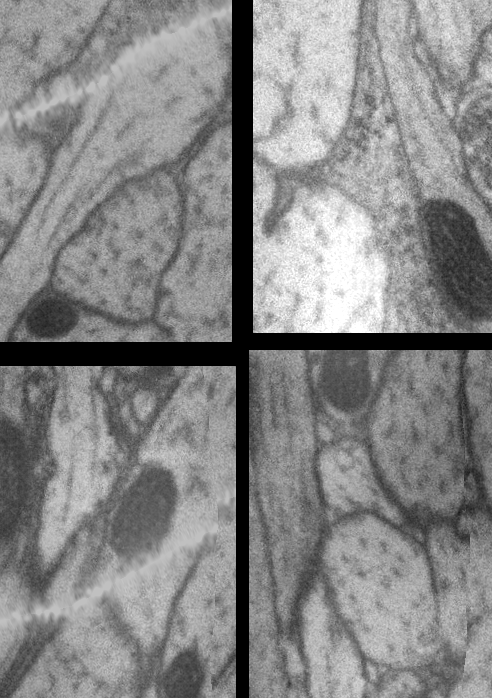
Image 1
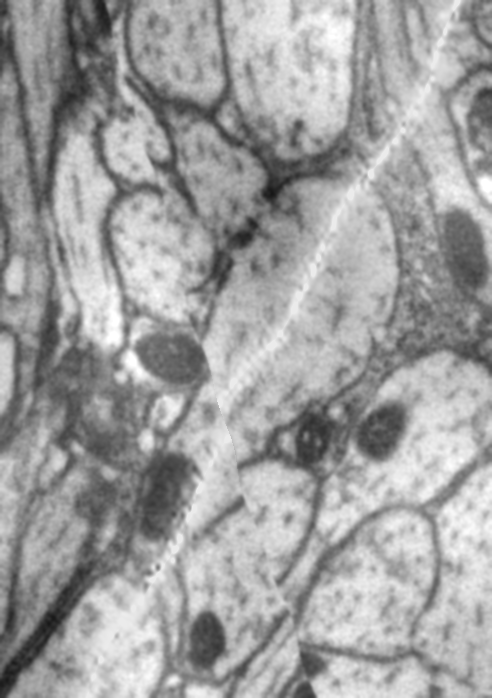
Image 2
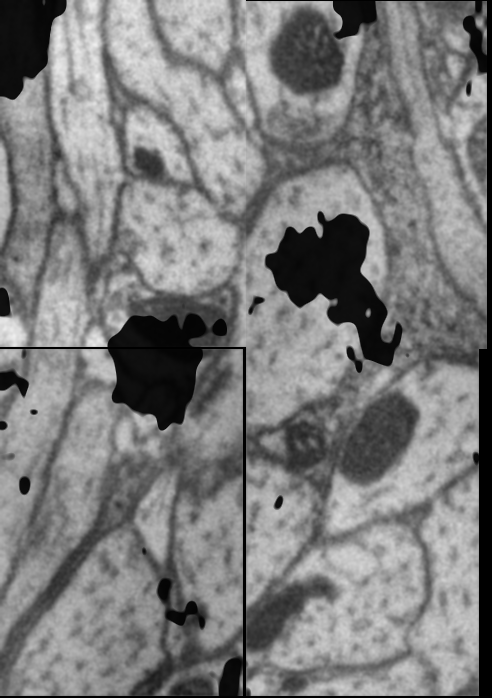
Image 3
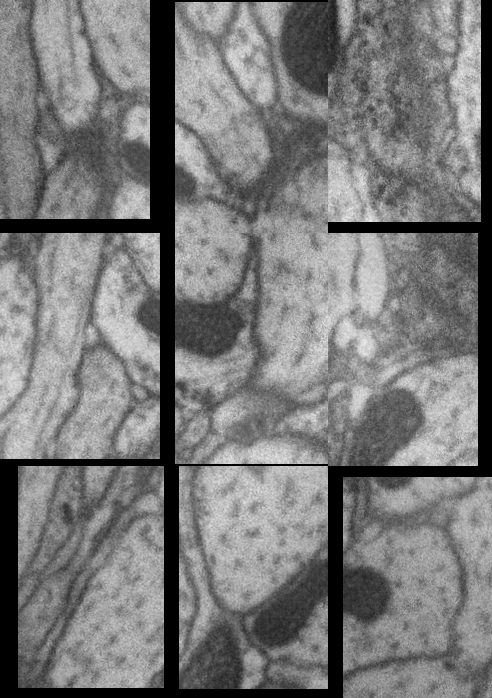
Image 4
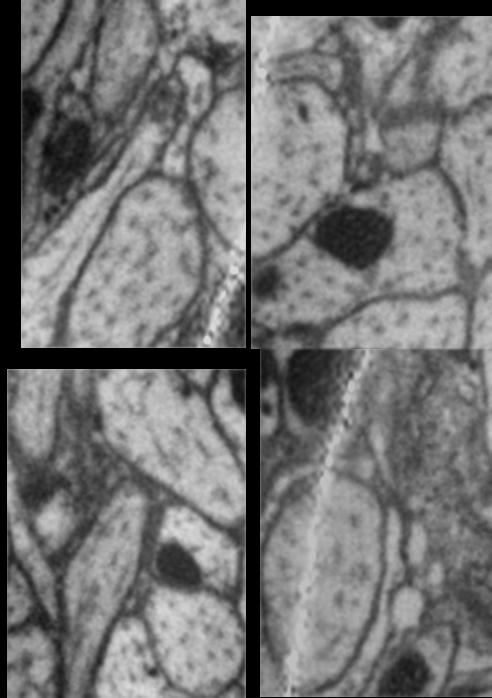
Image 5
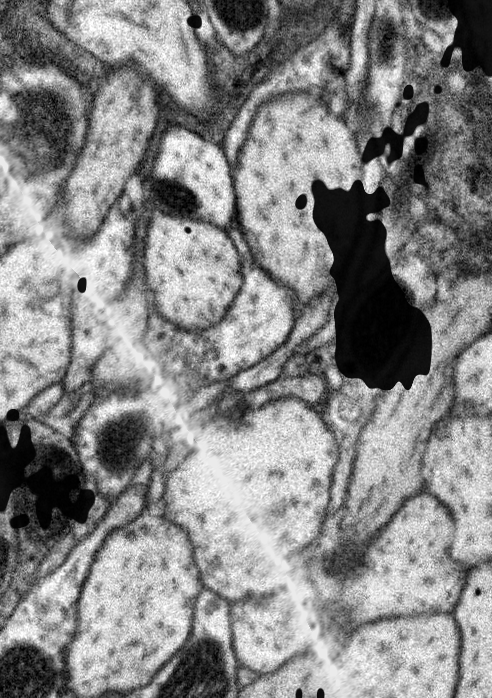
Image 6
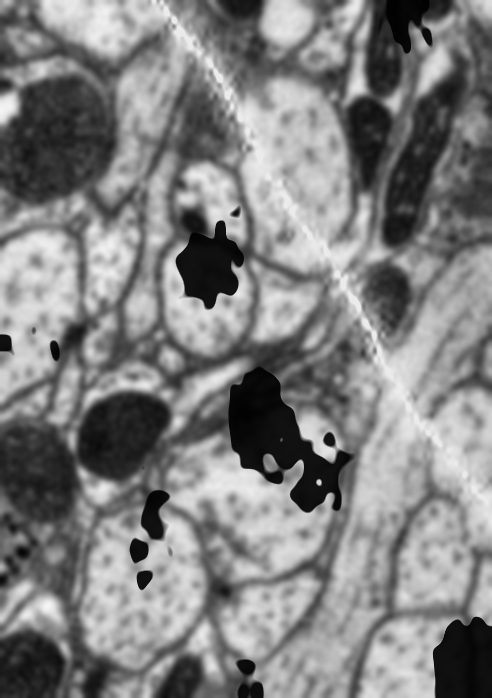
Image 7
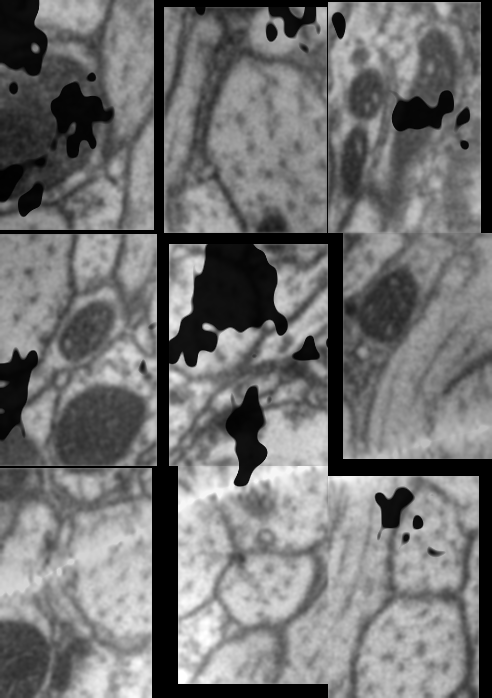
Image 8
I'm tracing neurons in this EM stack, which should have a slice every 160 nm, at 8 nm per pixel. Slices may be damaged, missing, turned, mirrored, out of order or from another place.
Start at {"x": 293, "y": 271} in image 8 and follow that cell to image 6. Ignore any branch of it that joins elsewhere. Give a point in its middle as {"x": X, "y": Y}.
{"x": 262, "y": 314}

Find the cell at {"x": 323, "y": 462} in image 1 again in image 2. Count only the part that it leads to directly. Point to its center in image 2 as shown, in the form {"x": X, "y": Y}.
{"x": 132, "y": 150}

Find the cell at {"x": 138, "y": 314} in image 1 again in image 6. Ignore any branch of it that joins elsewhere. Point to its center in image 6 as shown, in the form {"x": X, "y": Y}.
{"x": 406, "y": 572}

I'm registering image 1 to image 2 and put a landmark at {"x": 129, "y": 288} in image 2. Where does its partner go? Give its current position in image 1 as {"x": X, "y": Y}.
{"x": 367, "y": 633}

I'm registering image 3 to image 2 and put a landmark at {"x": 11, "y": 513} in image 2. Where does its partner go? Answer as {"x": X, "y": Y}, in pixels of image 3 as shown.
{"x": 8, "y": 486}

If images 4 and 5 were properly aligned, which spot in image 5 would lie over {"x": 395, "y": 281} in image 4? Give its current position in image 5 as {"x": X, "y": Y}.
{"x": 425, "y": 621}

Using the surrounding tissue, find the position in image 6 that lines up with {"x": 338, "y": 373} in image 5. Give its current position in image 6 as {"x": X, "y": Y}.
{"x": 318, "y": 8}

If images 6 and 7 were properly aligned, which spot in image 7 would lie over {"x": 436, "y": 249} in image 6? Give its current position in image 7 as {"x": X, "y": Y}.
{"x": 437, "y": 251}

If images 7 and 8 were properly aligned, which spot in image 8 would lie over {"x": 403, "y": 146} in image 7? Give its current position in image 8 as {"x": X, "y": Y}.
{"x": 388, "y": 156}

